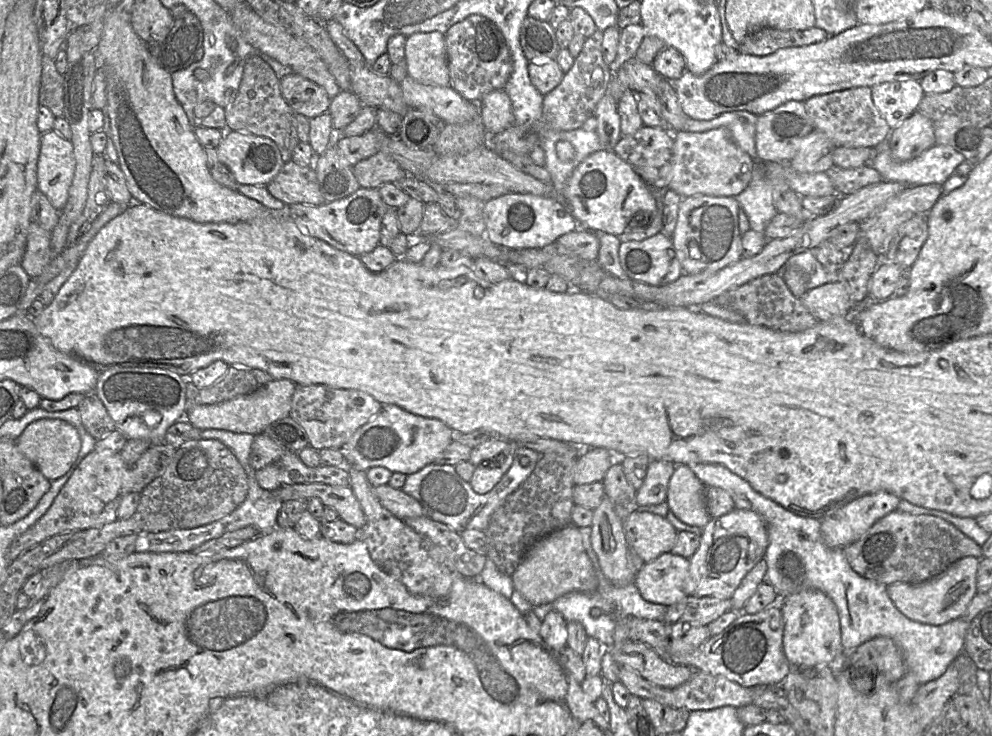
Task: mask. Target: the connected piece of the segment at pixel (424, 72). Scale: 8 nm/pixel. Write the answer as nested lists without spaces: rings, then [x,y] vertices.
[[[434,31],[415,33],[407,37],[405,45],[407,72],[424,85],[450,84],[445,35]]]

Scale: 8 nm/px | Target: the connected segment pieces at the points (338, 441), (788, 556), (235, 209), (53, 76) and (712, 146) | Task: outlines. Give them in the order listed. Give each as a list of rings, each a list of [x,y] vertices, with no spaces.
[[[297,385],[292,397],[290,417],[305,431],[309,446],[321,449],[341,449],[363,425],[382,408],[370,394],[357,389],[334,388],[327,385]]]
[[[695,463],[687,464],[687,466],[706,487],[718,487],[727,491],[737,509],[754,511],[763,518],[768,532],[768,547],[764,556],[767,562],[765,581],[776,589],[780,598],[805,589],[819,590],[831,598],[839,614],[841,643],[845,656],[870,639],[878,636],[888,637],[893,640],[901,651],[907,673],[912,674],[917,682],[922,685],[942,676],[952,661],[963,651],[964,639],[970,622],[957,618],[941,625],[931,625],[906,617],[897,609],[888,596],[887,585],[860,576],[848,563],[844,548],[831,548],[825,544],[822,538],[820,519],[803,517],[787,510],[754,490],[746,480],[723,465]]]
[[[112,6],[104,16],[101,38],[93,53],[96,69],[103,70],[105,75],[106,105],[102,111],[109,117],[112,141],[118,154],[118,166],[125,176],[134,202],[197,223],[237,223],[276,211],[237,190],[220,185],[212,178],[204,148],[194,134],[194,125],[174,95],[171,74],[155,62],[148,51],[148,45],[136,35],[130,21],[122,19]]]
[[[42,56],[42,72],[38,102],[48,108],[56,118],[63,117],[63,75],[55,66],[53,59]]]
[[[725,128],[705,132],[678,131],[673,137],[672,177],[668,188],[682,198],[696,194],[735,197],[751,182],[755,160],[732,140]]]

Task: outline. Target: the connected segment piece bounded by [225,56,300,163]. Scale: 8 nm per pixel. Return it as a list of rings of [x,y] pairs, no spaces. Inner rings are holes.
[[[252,56],[245,60],[241,82],[234,99],[225,107],[226,131],[246,132],[252,135],[271,139],[277,145],[285,163],[289,162],[296,145],[299,143],[297,134],[296,113],[286,103],[281,94],[280,80],[264,60]]]

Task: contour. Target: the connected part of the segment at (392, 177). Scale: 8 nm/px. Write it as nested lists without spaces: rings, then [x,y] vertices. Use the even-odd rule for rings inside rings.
[[[377,152],[357,162],[353,173],[360,188],[378,189],[385,183],[397,183],[408,176],[391,157],[383,152]]]

